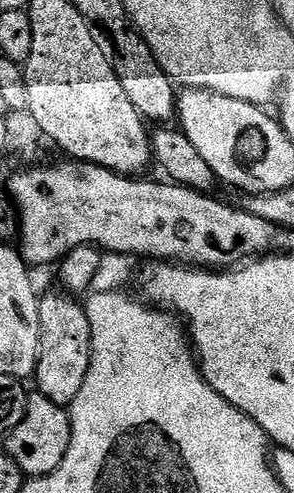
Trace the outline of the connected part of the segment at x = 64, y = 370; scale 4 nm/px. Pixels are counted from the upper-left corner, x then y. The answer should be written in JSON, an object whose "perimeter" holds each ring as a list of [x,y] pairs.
{"perimeter":[[[65,291],[50,292],[38,301],[40,310],[40,346],[38,347],[38,369],[32,377],[38,383],[37,395],[69,406],[80,394],[84,378],[88,378],[88,366],[92,358],[92,326],[88,326],[85,307]]]}

